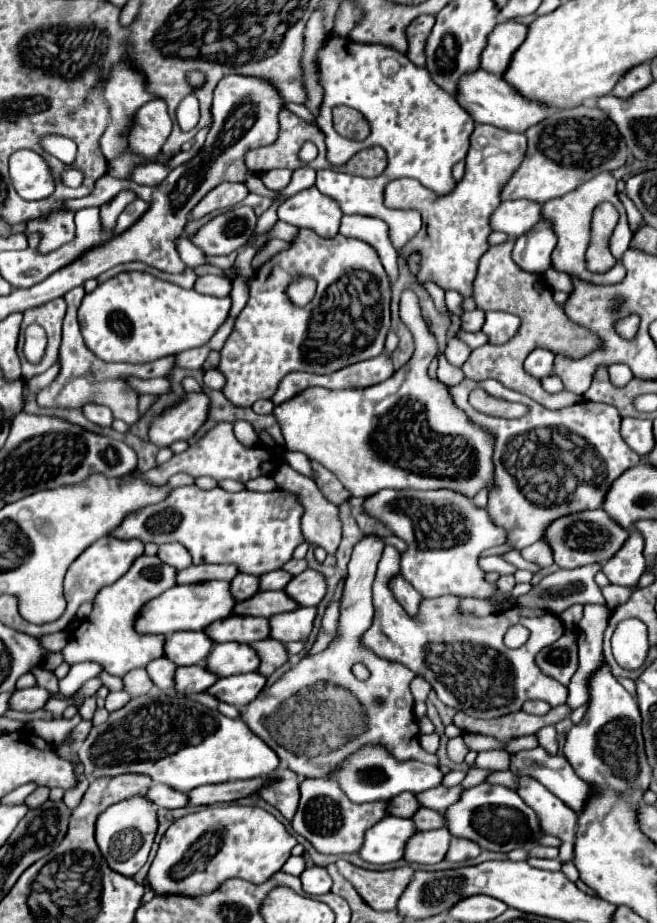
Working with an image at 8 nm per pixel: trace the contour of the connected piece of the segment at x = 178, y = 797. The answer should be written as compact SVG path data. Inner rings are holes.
M161 783L151 785L145 791L145 797L155 807L163 807L163 809L177 809L177 807L185 807L187 805L187 793L171 791L171 787L161 785Z

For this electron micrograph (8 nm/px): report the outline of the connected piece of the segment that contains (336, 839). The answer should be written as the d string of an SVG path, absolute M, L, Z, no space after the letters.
M305 779L301 783L301 801L299 809L293 817L293 829L303 835L307 841L313 843L313 847L321 853L353 853L359 851L359 845L363 843L363 835L367 827L375 825L379 819L387 815L385 811L387 801L375 801L375 803L351 803L343 791L339 791L337 783L329 779Z

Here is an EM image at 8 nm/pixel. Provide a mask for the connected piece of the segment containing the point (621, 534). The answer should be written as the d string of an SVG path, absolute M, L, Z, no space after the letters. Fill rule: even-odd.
M587 509L555 519L543 533L543 541L551 545L555 563L565 569L573 569L593 561L605 563L611 557L611 553L615 553L625 543L625 539L627 531L615 527L615 523L611 523L611 519L607 519L607 513L603 513L601 509Z

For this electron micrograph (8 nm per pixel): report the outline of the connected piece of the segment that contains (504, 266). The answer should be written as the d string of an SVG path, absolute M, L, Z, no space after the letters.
M507 239L501 245L489 247L489 251L481 257L479 273L473 283L473 301L475 301L477 309L481 309L481 311L505 311L505 313L517 315L521 319L521 327L503 345L483 345L479 349L473 349L461 369L467 379L473 379L473 381L497 379L505 387L517 389L517 391L525 393L527 397L535 399L545 409L563 409L563 407L569 407L573 403L582 401L583 397L566 390L555 393L555 395L547 393L539 383L539 379L531 377L523 369L525 357L535 347L545 347L545 349L551 349L553 353L563 353L563 355L571 355L571 357L583 357L599 345L599 339L591 331L587 331L583 327L575 327L567 319L567 315L563 313L563 307L553 301L551 289L545 285L541 275L523 271L511 259L513 245L515 245L515 239Z

